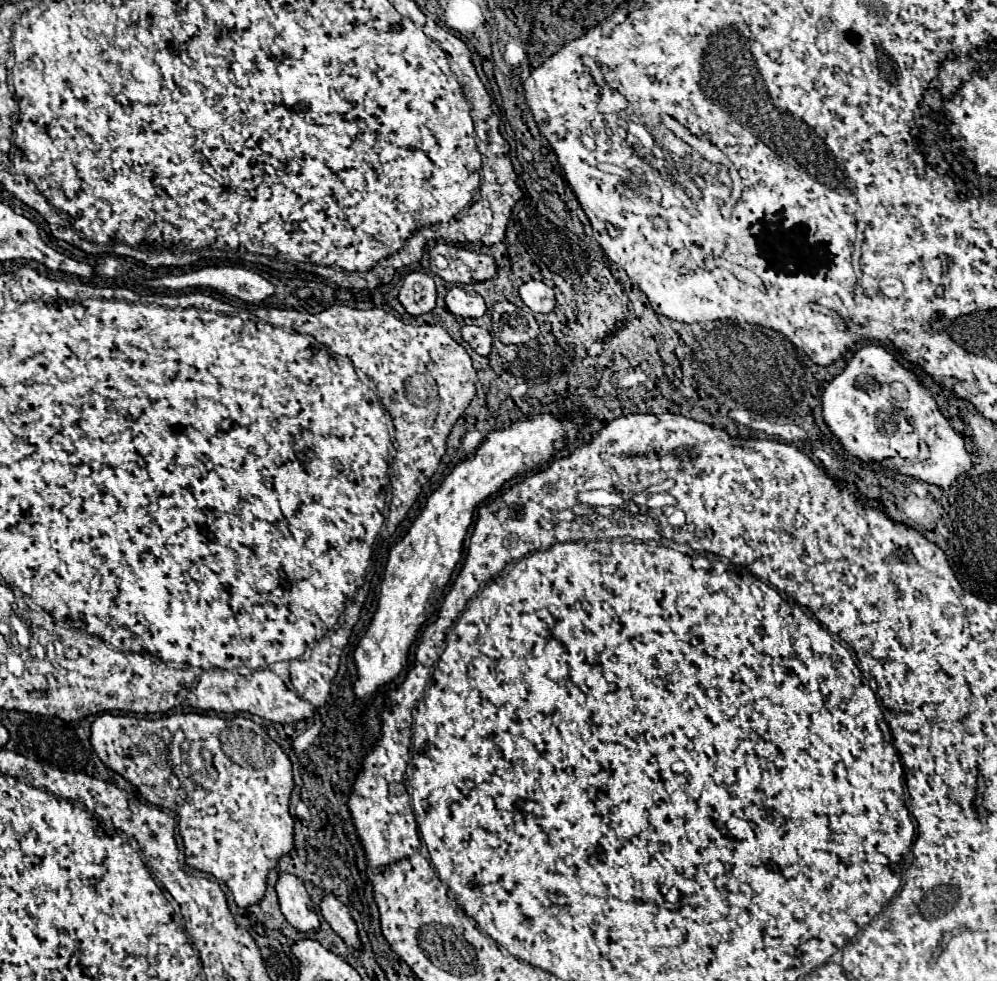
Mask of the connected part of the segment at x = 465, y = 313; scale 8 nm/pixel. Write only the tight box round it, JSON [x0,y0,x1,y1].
[445,287,487,317]

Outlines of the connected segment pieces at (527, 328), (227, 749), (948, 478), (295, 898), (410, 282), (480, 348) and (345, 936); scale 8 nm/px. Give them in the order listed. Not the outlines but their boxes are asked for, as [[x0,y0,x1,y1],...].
[[493,301,539,345],[91,713,295,907],[821,343,971,489],[277,873,319,933],[399,273,437,315],[461,325,493,357],[321,893,361,949]]

